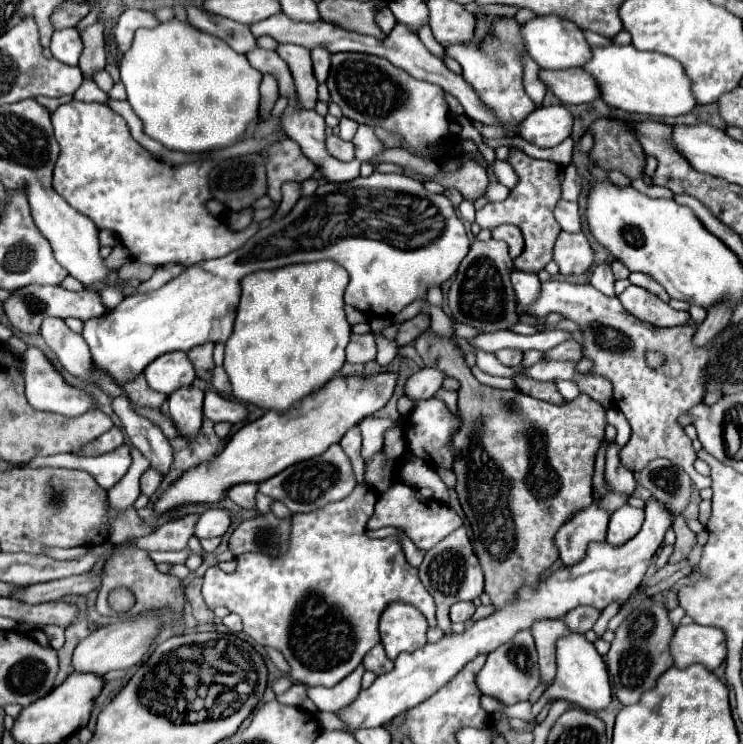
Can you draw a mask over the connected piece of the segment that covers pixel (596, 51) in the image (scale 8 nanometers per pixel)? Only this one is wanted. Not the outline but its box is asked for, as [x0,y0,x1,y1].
[583,46,695,116]

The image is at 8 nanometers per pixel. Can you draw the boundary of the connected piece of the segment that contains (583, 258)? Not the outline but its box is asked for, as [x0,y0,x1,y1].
[553,231,593,274]

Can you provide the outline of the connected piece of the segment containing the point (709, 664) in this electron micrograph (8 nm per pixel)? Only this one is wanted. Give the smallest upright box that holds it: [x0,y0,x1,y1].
[671,626,725,672]

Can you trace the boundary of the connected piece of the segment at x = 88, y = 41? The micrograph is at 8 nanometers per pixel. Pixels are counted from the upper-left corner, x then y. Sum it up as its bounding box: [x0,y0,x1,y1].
[79,20,105,76]

